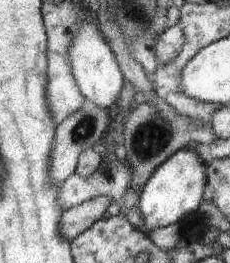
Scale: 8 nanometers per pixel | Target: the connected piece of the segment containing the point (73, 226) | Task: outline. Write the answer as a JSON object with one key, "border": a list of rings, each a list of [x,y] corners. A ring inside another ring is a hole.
{"border":[[[97,196],[81,205],[63,211],[60,217],[60,234],[72,242],[78,235],[87,231],[97,220],[101,220],[103,213],[111,203],[111,198]]]}

